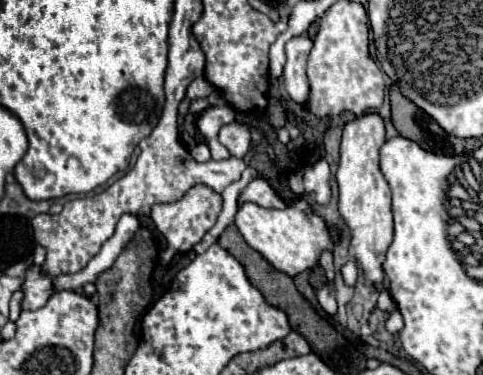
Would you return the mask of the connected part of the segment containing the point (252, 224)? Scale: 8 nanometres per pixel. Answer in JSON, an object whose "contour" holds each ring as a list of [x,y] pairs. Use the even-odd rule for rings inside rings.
{"contour":[[[297,200],[293,206],[283,210],[269,210],[253,202],[243,202],[235,214],[235,226],[253,250],[257,250],[279,272],[289,276],[297,276],[299,272],[313,268],[319,262],[321,252],[333,248],[325,222],[315,214],[307,214],[303,200]]]}

